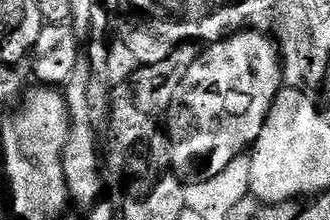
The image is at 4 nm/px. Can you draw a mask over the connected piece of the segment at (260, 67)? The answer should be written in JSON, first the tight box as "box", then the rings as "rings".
{"box":[167,32,283,182],"rings":[[[235,32],[206,48],[179,82],[167,113],[171,167],[189,182],[215,178],[256,142],[283,87],[281,57],[266,33]]]}

